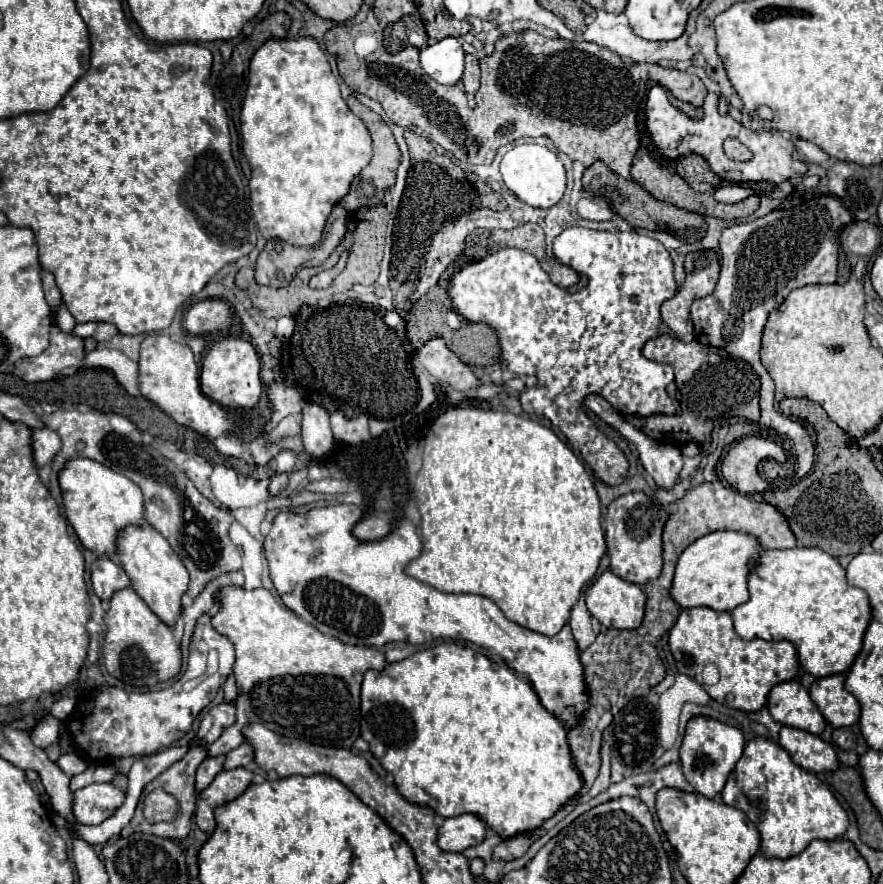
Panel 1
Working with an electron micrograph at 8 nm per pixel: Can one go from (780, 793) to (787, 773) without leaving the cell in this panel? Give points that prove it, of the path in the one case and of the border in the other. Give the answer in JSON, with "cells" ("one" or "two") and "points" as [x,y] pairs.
{"cells":"one","points":[[779,783]]}

